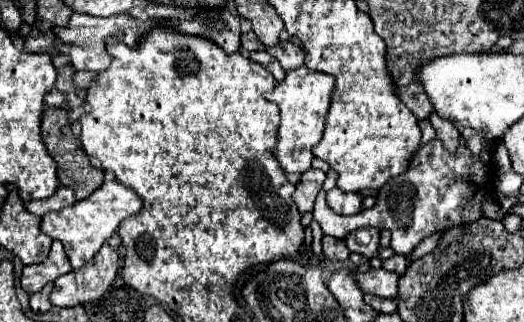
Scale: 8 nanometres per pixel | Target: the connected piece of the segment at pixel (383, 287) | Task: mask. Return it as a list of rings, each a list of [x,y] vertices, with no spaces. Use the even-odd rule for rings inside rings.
[[[370,268],[368,272],[354,272],[352,276],[364,294],[376,294],[380,298],[396,298],[396,294],[398,294],[400,276],[386,272],[384,268],[380,268],[380,270]]]

